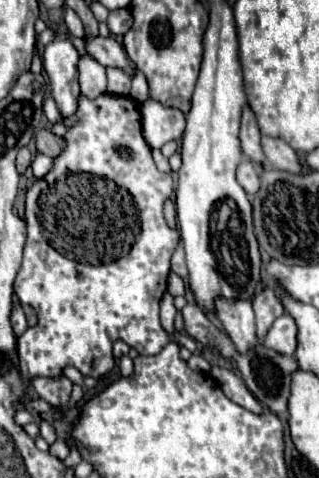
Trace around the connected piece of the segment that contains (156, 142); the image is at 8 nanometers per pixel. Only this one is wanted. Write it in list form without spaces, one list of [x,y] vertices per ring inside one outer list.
[[[147,99],[141,105],[141,117],[145,141],[153,149],[161,149],[171,139],[181,139],[185,131],[185,115],[179,109],[165,107],[153,99]]]

